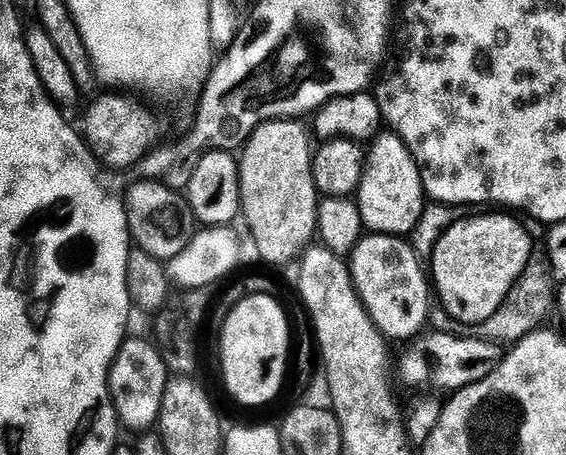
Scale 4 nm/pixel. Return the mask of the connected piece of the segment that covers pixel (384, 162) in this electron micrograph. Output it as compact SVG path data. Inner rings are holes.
M381 134L371 143L366 154L358 203L369 233L404 238L407 232L415 233L419 229L426 207L424 173L399 136Z

